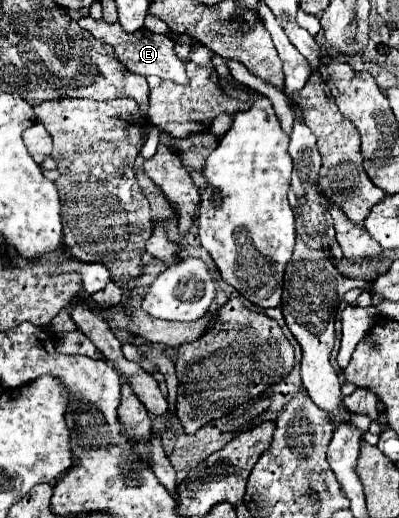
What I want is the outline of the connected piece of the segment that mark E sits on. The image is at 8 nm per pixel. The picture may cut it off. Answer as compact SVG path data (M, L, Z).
M79 17L79 25L83 29L87 29L91 35L95 35L97 39L101 39L103 43L113 45L117 59L129 69L129 73L137 73L137 75L157 75L161 79L171 79L175 83L185 83L187 81L187 73L185 73L185 63L175 55L173 51L173 41L167 35L159 35L153 33L149 29L139 29L137 33L127 33L121 29L119 21L115 23L107 23L103 19L93 19L93 17Z

